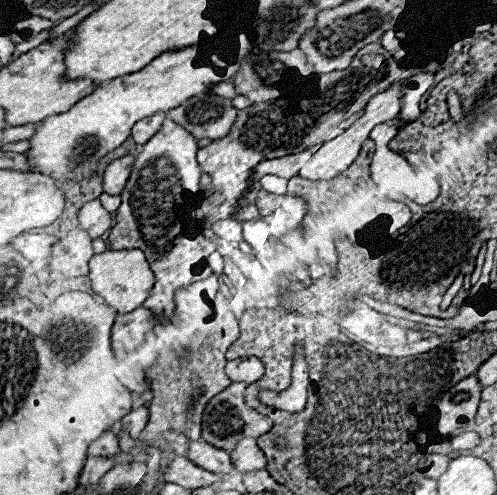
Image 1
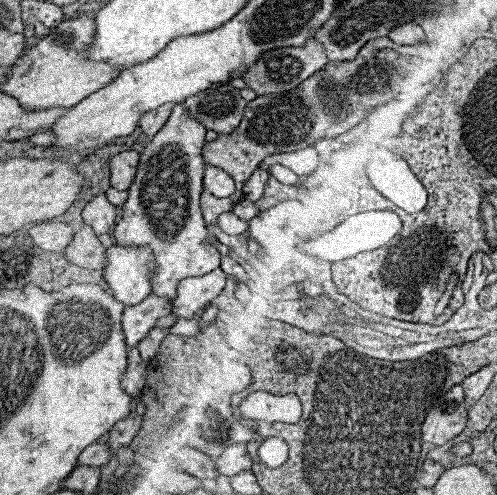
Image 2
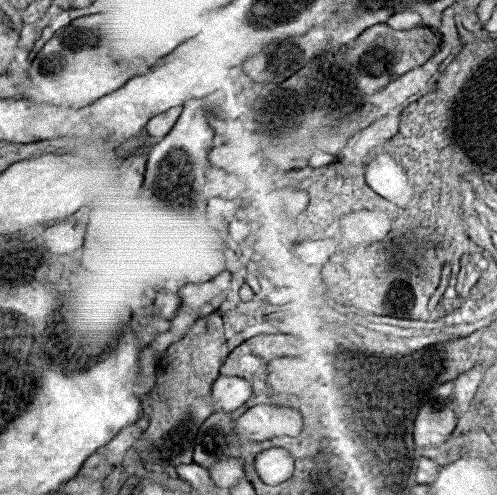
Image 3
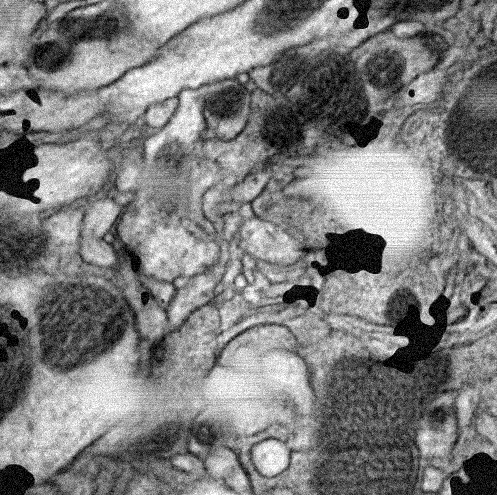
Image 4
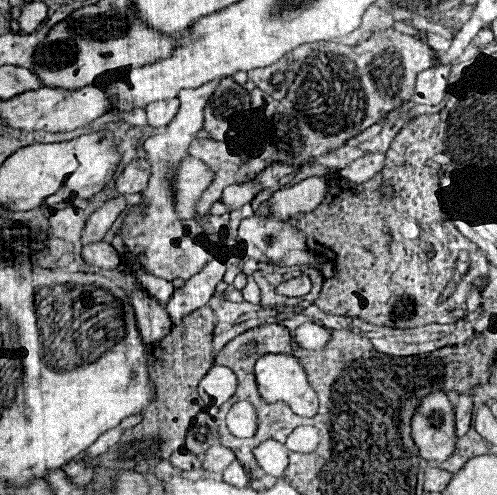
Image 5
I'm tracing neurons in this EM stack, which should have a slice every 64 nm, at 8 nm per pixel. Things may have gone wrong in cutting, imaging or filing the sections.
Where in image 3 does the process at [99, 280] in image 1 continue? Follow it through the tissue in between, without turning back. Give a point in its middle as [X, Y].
[139, 298]

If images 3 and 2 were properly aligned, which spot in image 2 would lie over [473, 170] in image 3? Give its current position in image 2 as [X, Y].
[481, 174]

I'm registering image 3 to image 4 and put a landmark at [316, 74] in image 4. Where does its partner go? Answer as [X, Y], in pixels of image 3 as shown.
[312, 65]

